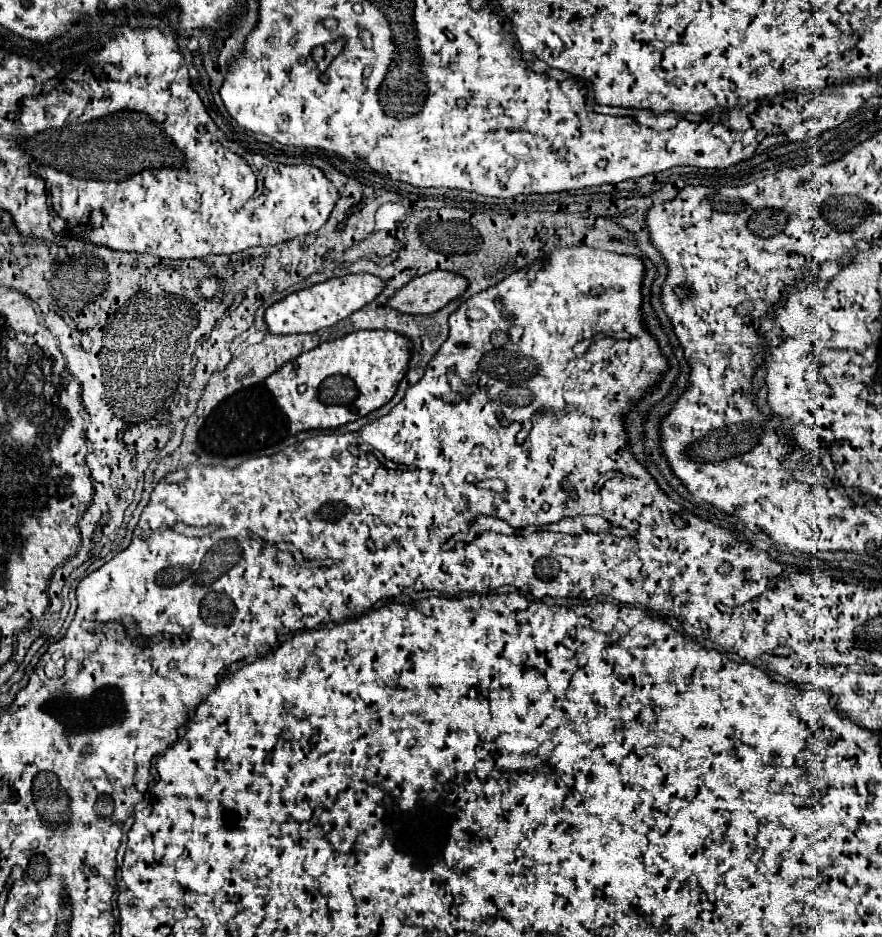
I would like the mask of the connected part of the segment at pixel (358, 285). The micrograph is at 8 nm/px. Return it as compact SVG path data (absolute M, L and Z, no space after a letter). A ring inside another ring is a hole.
M348 274L342 278L330 278L326 282L314 284L310 288L298 290L288 294L280 302L272 304L266 314L266 326L270 334L304 334L304 332L318 332L322 328L334 326L340 320L348 318L352 312L360 310L368 302L376 298L384 288L384 282L372 274Z

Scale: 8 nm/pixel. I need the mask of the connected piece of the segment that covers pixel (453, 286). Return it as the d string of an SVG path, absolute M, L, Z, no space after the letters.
M430 272L410 280L388 304L400 314L432 314L468 288L466 278L452 272Z

